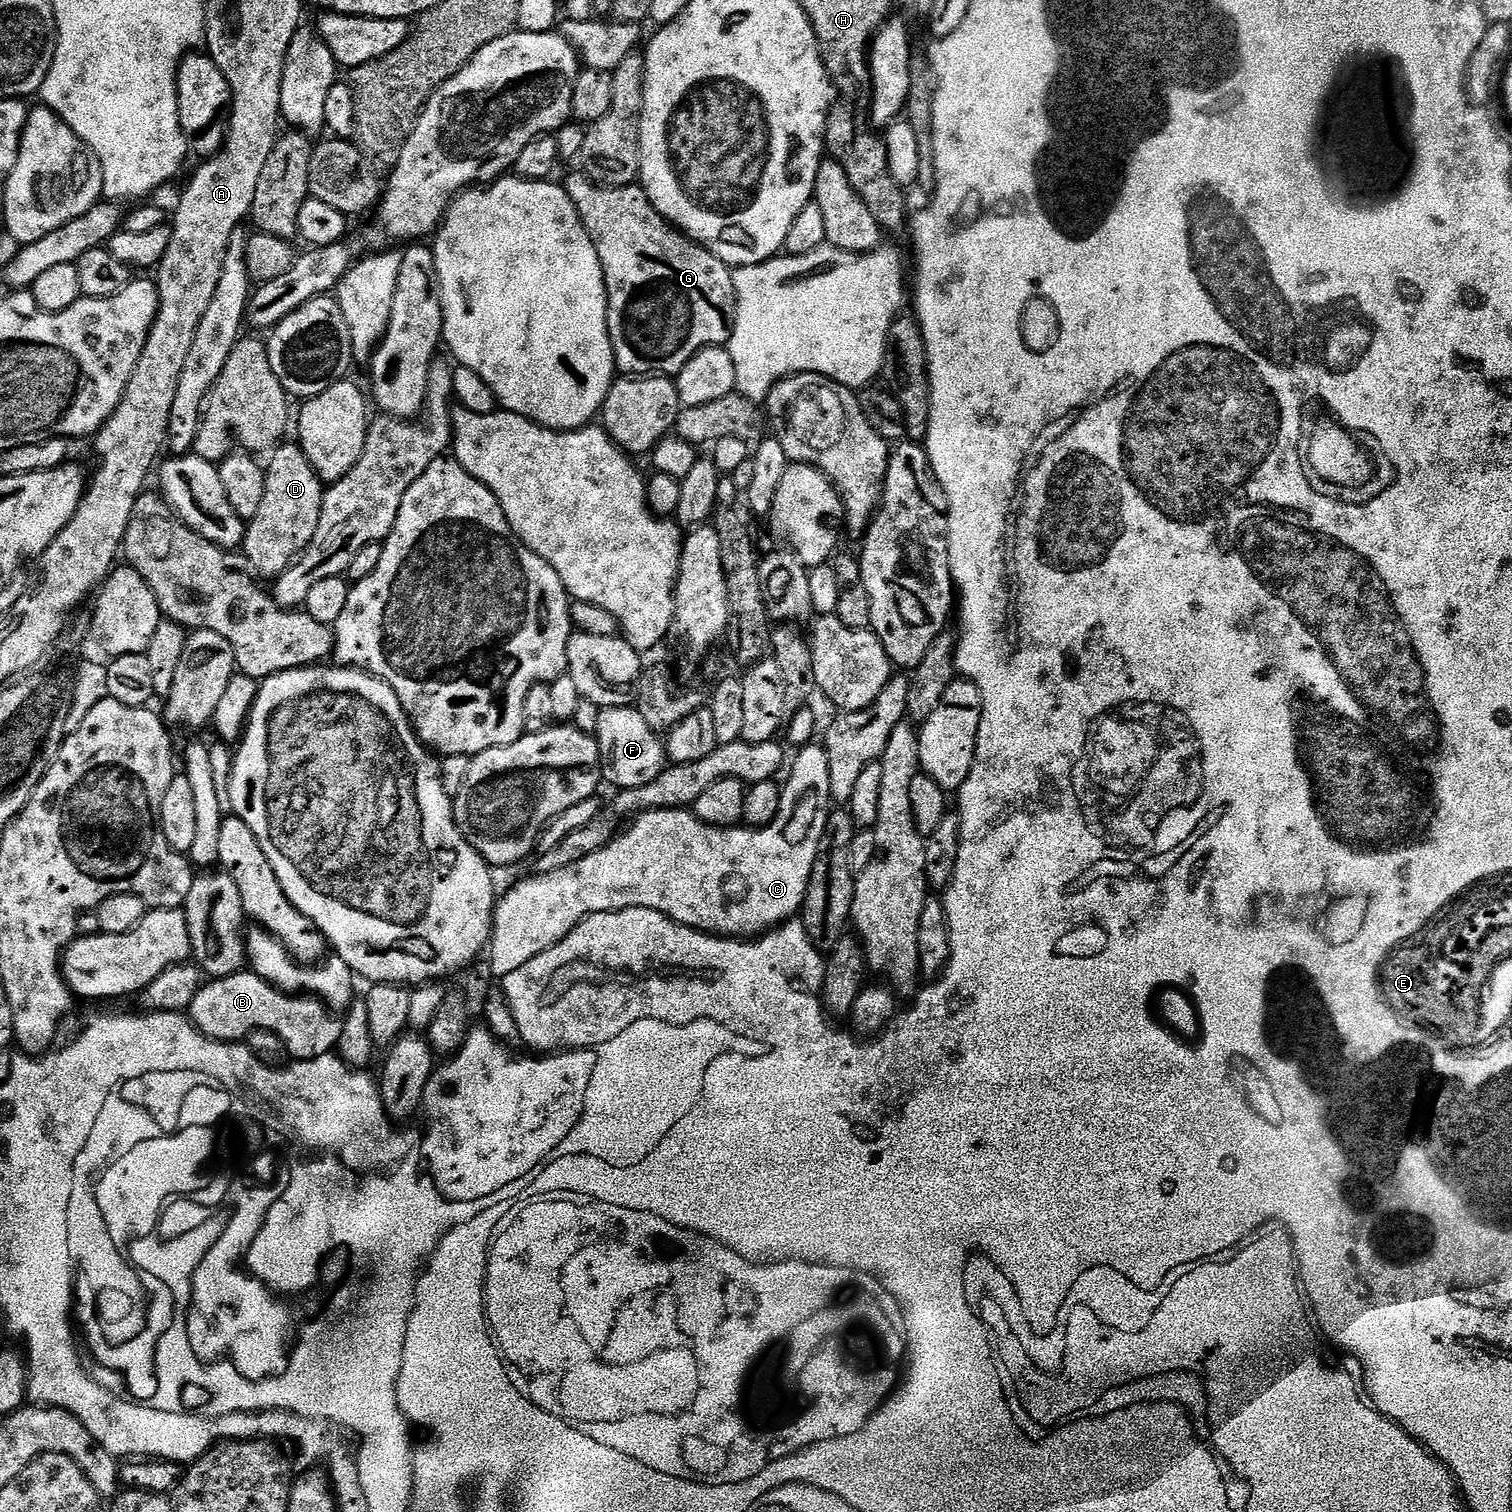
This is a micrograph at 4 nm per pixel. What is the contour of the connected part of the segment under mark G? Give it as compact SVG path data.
M572 172L568 176L566 191L574 202L584 228L592 236L594 246L600 255L604 267L604 281L608 287L608 330L612 333L612 351L616 354L616 366L624 374L678 374L694 358L701 348L727 345L732 339L732 326L736 318L736 287L732 281L733 269L714 253L708 251L703 244L697 244L685 233L677 230L660 215L648 193L640 186L605 186L603 183L591 184L580 172Z

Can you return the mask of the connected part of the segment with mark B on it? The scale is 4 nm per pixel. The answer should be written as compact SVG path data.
M252 970L236 972L232 976L220 979L209 979L200 988L190 1009L190 1019L205 1036L221 1042L240 1042L251 1032L265 1028L268 1032L277 1032L286 1043L292 1044L292 1052L300 1062L310 1062L319 1056L329 1055L339 1045L344 1025L340 1019L330 1011L328 1004L320 998L309 998L304 994L292 995L281 991L275 984L269 983L257 976Z

